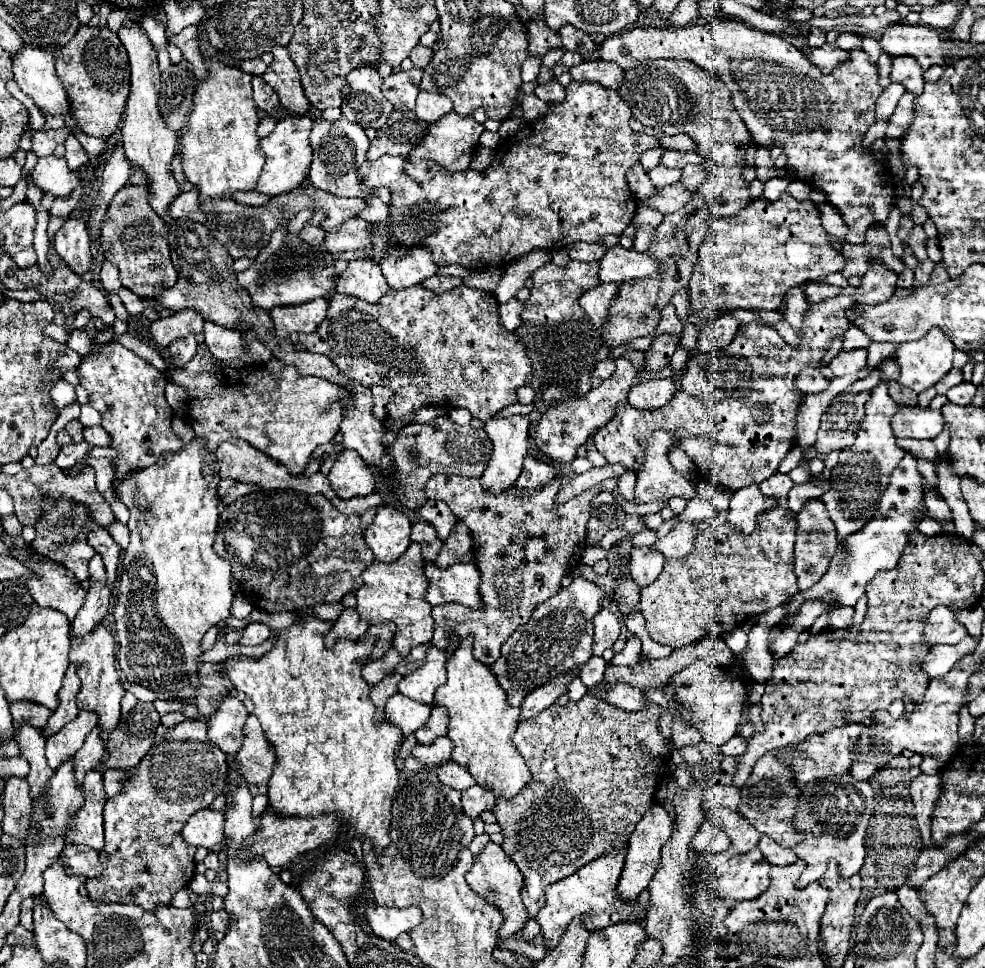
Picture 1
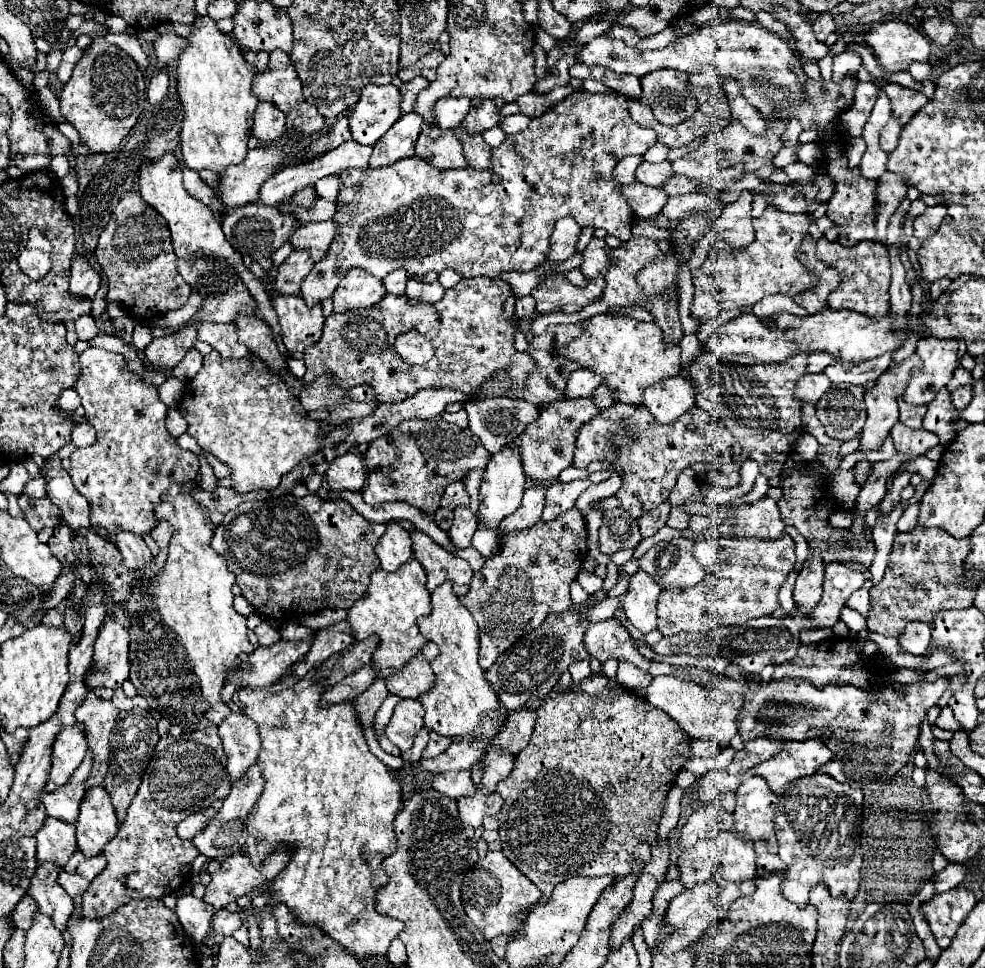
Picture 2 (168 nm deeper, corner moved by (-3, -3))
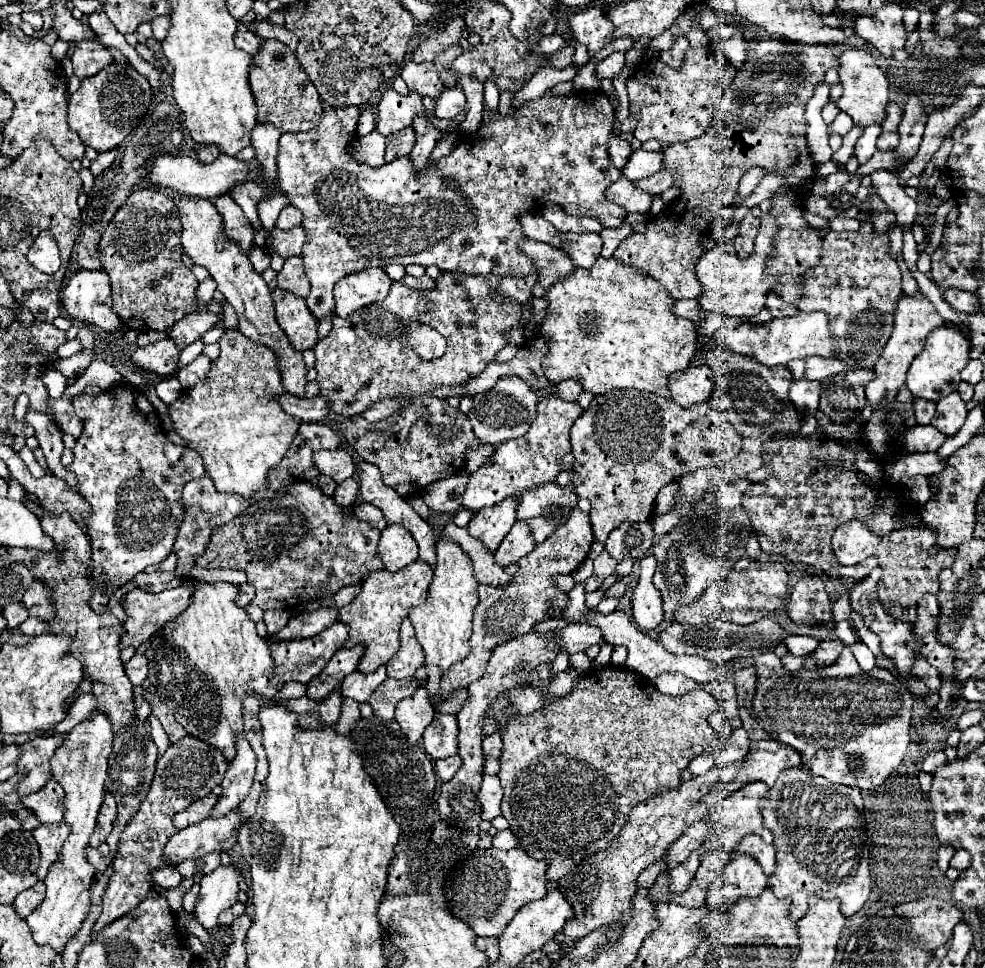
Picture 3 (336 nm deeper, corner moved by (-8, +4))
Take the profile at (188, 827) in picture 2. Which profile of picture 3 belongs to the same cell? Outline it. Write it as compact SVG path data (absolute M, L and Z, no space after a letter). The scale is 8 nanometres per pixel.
M208 794L206 798L194 802L194 804L188 806L186 810L178 812L172 822L176 824L178 830L182 830L182 828L186 828L186 826L190 826L190 824L202 822L204 818L210 816L210 812L212 812L212 808L216 806L216 802L218 802L218 796L216 796L216 794Z

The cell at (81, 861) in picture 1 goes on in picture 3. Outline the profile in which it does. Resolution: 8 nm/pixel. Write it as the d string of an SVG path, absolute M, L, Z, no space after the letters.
M100 844L98 848L86 848L86 858L94 866L96 872L104 872L108 868L108 864L112 862L110 852L108 852L108 844Z

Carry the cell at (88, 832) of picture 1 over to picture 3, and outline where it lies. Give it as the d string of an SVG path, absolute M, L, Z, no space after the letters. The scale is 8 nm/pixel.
M106 792L106 798L104 798L102 808L98 812L96 830L94 830L92 838L90 838L90 846L92 848L98 848L108 838L108 834L114 828L114 820L116 820L116 802L114 802L114 796L110 792Z

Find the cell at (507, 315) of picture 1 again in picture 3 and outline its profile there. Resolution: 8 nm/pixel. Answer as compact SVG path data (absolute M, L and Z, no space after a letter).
M504 276L496 288L496 292L492 292L492 296L502 298L502 296L510 296L520 304L528 304L532 298L532 288L536 284L536 276L528 276L528 278L510 278Z

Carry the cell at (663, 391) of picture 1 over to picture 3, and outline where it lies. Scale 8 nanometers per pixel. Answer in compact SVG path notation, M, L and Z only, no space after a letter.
M690 366L668 378L668 392L672 402L690 408L696 402L706 402L714 388L712 370L708 366Z

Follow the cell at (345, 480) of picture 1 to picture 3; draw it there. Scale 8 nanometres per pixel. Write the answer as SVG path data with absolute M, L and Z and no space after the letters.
M346 448L318 450L314 454L314 464L322 474L330 476L338 484L344 482L346 478L356 476L356 456Z

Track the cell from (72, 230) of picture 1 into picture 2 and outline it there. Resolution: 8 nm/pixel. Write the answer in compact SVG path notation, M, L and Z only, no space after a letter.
M85 257L77 259L71 265L71 279L69 279L69 293L75 299L93 299L99 291L101 277L99 273L87 263Z

